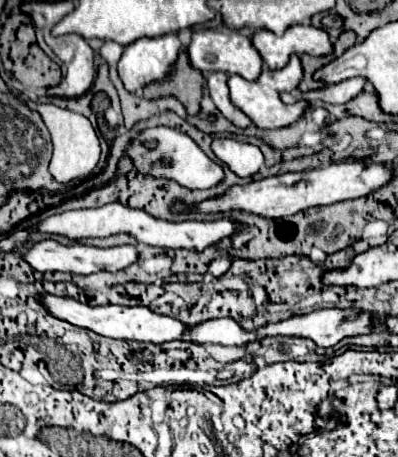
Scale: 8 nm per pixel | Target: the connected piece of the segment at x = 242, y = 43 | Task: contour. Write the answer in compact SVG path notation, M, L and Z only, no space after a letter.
M193 31L191 43L187 47L189 63L201 71L201 73L213 73L213 71L223 71L227 75L241 75L247 81L257 81L263 69L263 59L253 47L253 43L241 35L241 33L221 33L221 31Z

